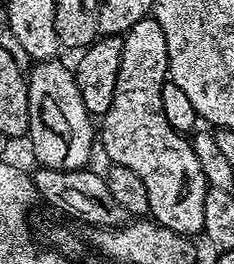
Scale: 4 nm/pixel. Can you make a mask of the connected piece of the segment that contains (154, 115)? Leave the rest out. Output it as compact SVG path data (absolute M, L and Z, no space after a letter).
M149 17L138 21L138 25L130 28L122 38L124 44L122 65L118 65L118 85L114 85L114 101L110 101L110 109L102 116L104 128L99 128L99 142L104 142L104 151L112 163L126 165L126 169L131 169L146 184L146 194L150 196L148 215L155 222L179 235L199 236L204 230L202 216L209 186L191 142L172 128L162 110L162 85L169 82L166 33L162 33L162 25L158 25L156 19Z

